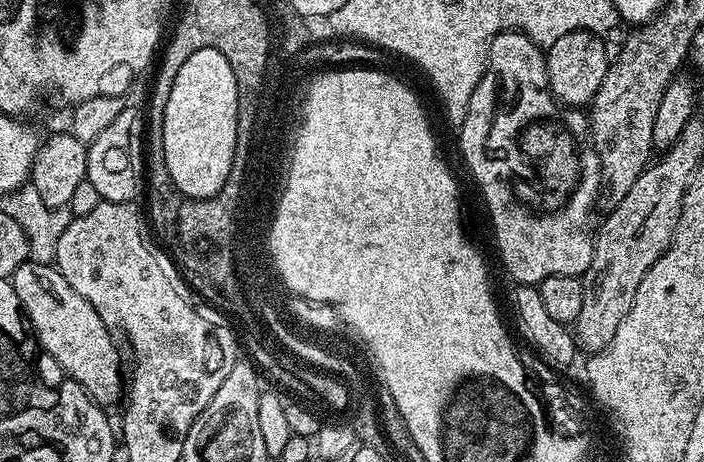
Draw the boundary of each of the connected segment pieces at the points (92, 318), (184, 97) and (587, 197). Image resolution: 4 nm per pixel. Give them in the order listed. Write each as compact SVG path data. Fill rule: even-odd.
M25 262L22 266L18 266L18 270L10 279L20 299L27 323L39 340L40 347L58 361L64 373L77 380L87 390L89 396L101 406L109 406L108 404L114 403L119 396L121 399L126 388L122 379L122 352L106 330L102 318L98 318L98 310L94 310L94 306L90 306L90 302L86 302L86 298L82 298L82 294L78 294L78 290L74 290L74 286L70 286L66 278L62 278L60 269L52 264Z
M208 48L195 50L195 52L190 55L190 58L187 58L186 62L182 64L182 68L178 70L178 76L174 78L173 85L170 86L170 102L166 102L165 122L162 126L162 146L164 147L164 163L162 168L163 171L168 171L168 176L172 179L173 186L181 192L181 197L187 198L189 201L208 199L212 195L218 194L218 192L223 189L223 184L227 180L227 175L230 174L231 164L234 162L237 126L238 86L236 85L234 71L232 71L230 63L228 63L225 55L220 53L218 49Z
M513 30L499 32L488 46L488 65L484 67L484 74L480 77L478 86L468 103L466 114L459 121L460 124L460 152L464 155L464 164L470 175L476 179L484 200L488 203L488 216L492 219L492 228L496 231L496 248L500 251L500 260L504 268L516 279L517 285L531 284L538 286L546 278L554 274L583 277L584 271L590 266L592 245L594 243L594 224L592 228L592 211L596 208L596 199L602 196L602 177L600 175L600 159L596 153L596 146L592 142L590 120L584 116L579 107L559 103L552 95L548 86L548 61L546 52L541 45L534 43L524 32Z

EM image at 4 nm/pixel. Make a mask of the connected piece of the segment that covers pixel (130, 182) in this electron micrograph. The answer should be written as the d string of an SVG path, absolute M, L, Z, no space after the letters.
M126 106L118 114L118 118L114 118L114 122L110 126L106 126L106 130L102 130L102 134L98 134L98 138L94 138L88 145L88 174L86 179L94 186L94 190L98 190L101 200L109 200L116 202L117 200L128 201L128 196L132 195L139 189L145 187L144 183L144 166L146 167L146 144L142 139L142 116L132 109L132 106Z

